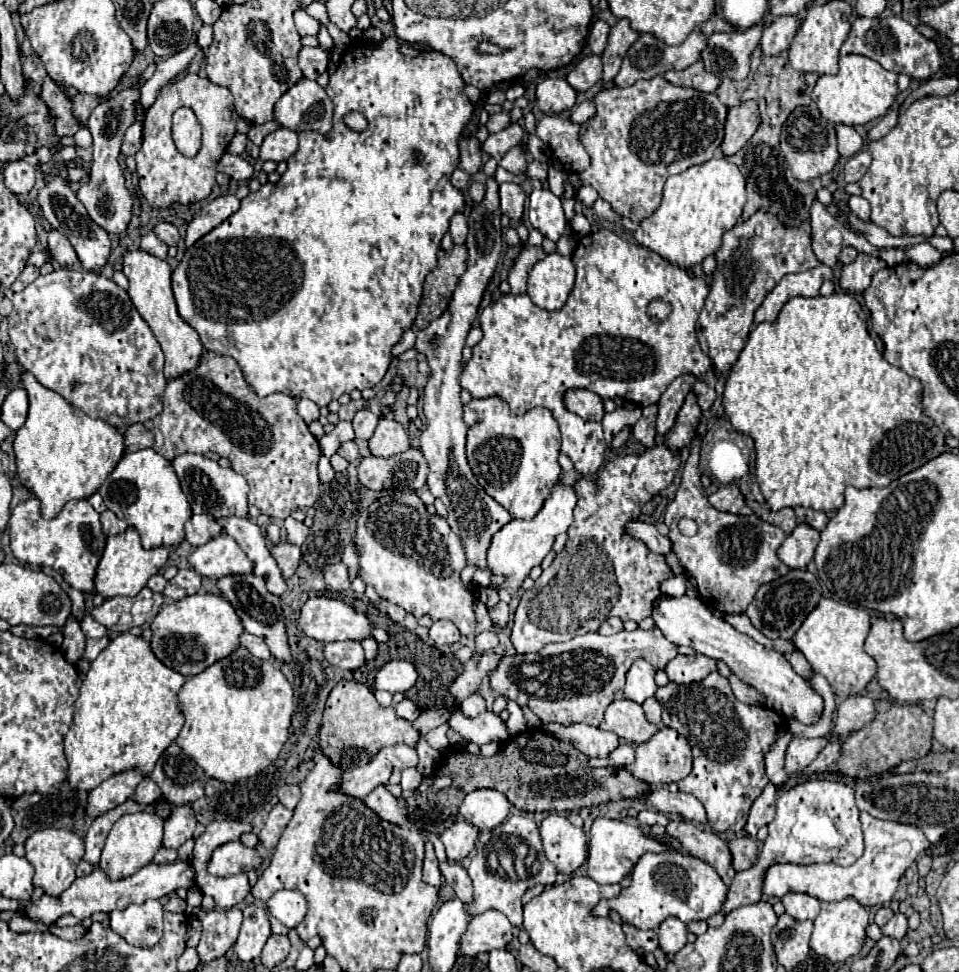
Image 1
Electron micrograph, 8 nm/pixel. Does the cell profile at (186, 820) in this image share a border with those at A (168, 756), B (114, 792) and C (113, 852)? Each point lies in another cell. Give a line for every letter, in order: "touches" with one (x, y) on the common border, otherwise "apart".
A: touches (180, 805)
B: apart
C: touches (163, 832)

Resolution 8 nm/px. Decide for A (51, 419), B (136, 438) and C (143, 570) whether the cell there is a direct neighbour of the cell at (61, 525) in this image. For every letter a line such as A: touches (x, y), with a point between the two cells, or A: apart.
A: touches (59, 511)
B: apart
C: touches (98, 565)

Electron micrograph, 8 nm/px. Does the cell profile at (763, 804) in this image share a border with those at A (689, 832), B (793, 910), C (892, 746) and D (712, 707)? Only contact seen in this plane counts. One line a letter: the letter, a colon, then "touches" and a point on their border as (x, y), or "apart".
A: apart
B: apart
C: apart
D: touches (752, 804)

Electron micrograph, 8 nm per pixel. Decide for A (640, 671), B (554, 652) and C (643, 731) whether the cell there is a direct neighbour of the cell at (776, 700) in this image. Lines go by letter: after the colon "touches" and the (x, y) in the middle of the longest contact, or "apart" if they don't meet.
A: apart
B: touches (666, 637)
C: apart

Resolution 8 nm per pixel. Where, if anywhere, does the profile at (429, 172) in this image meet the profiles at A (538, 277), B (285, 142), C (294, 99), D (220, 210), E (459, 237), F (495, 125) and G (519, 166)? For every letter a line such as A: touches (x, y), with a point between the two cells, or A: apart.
A: apart
B: touches (297, 148)
C: touches (332, 105)
D: touches (216, 226)
E: touches (452, 217)
F: apart
G: apart

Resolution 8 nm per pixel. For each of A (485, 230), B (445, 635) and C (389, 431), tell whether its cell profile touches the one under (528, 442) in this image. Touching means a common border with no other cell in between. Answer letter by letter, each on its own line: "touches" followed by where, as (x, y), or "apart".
A: touches (474, 474)
B: apart
C: apart

